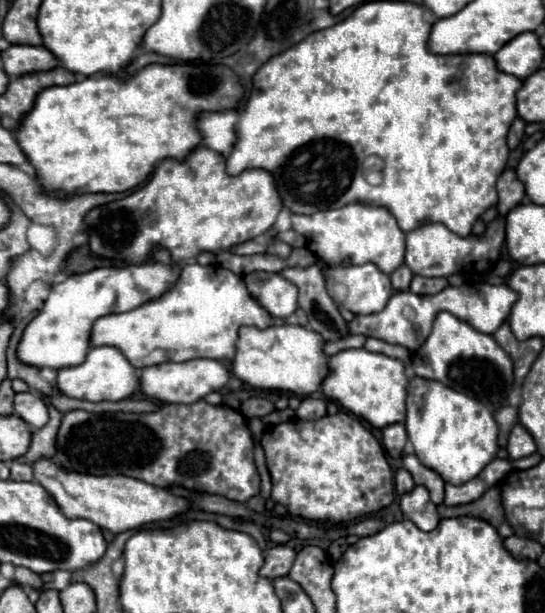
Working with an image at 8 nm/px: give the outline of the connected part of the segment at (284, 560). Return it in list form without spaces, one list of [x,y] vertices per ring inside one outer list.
[[[276,545],[272,549],[266,551],[266,561],[262,565],[260,575],[268,577],[268,579],[276,579],[276,577],[284,577],[288,575],[292,563],[294,563],[294,555],[296,551],[288,545]]]

